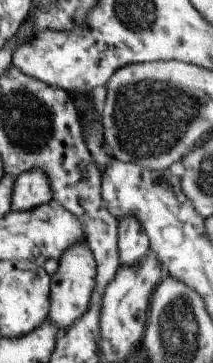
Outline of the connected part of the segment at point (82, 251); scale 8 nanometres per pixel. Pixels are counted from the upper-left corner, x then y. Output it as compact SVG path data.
M86 240L64 250L64 254L58 258L58 268L51 279L50 308L47 318L58 326L60 333L64 333L88 310L90 296L96 286L96 261Z

